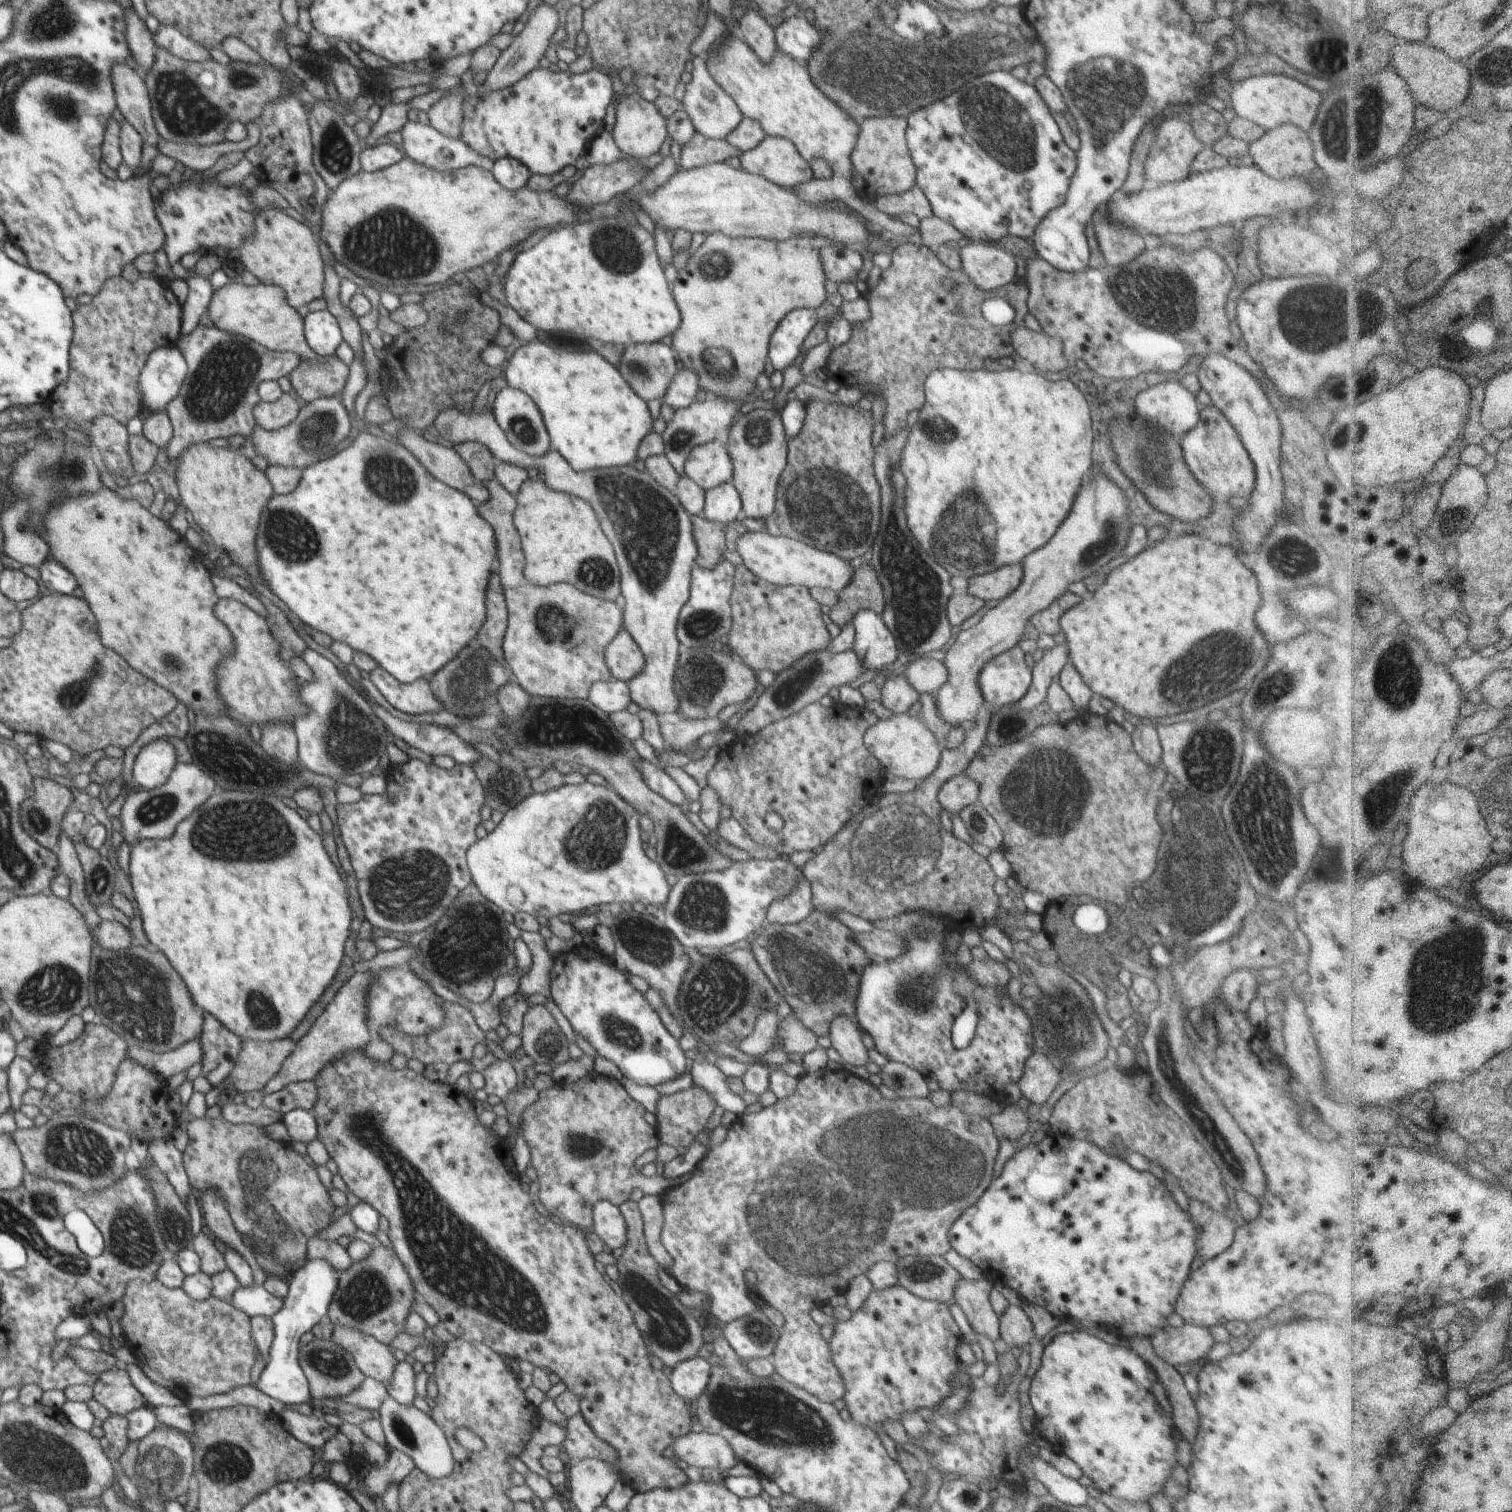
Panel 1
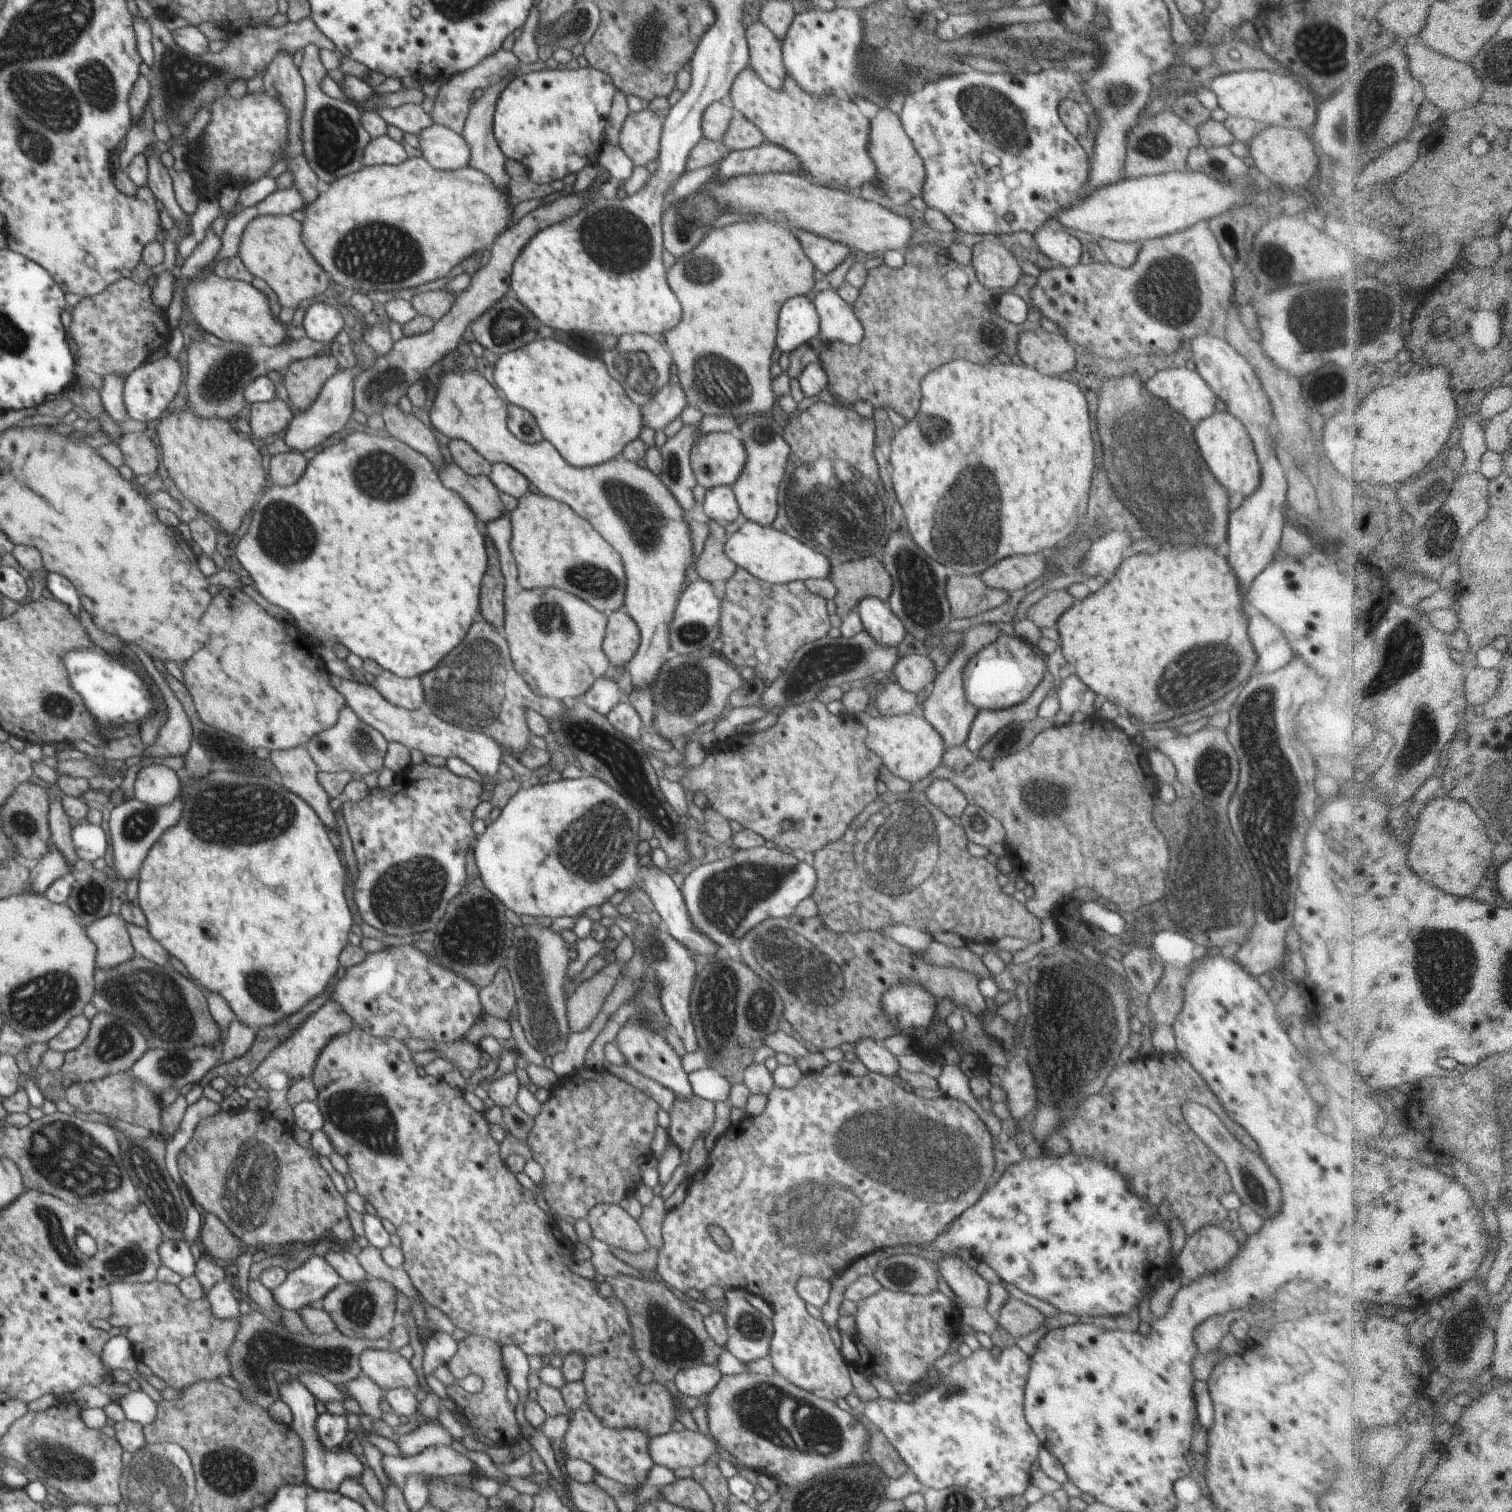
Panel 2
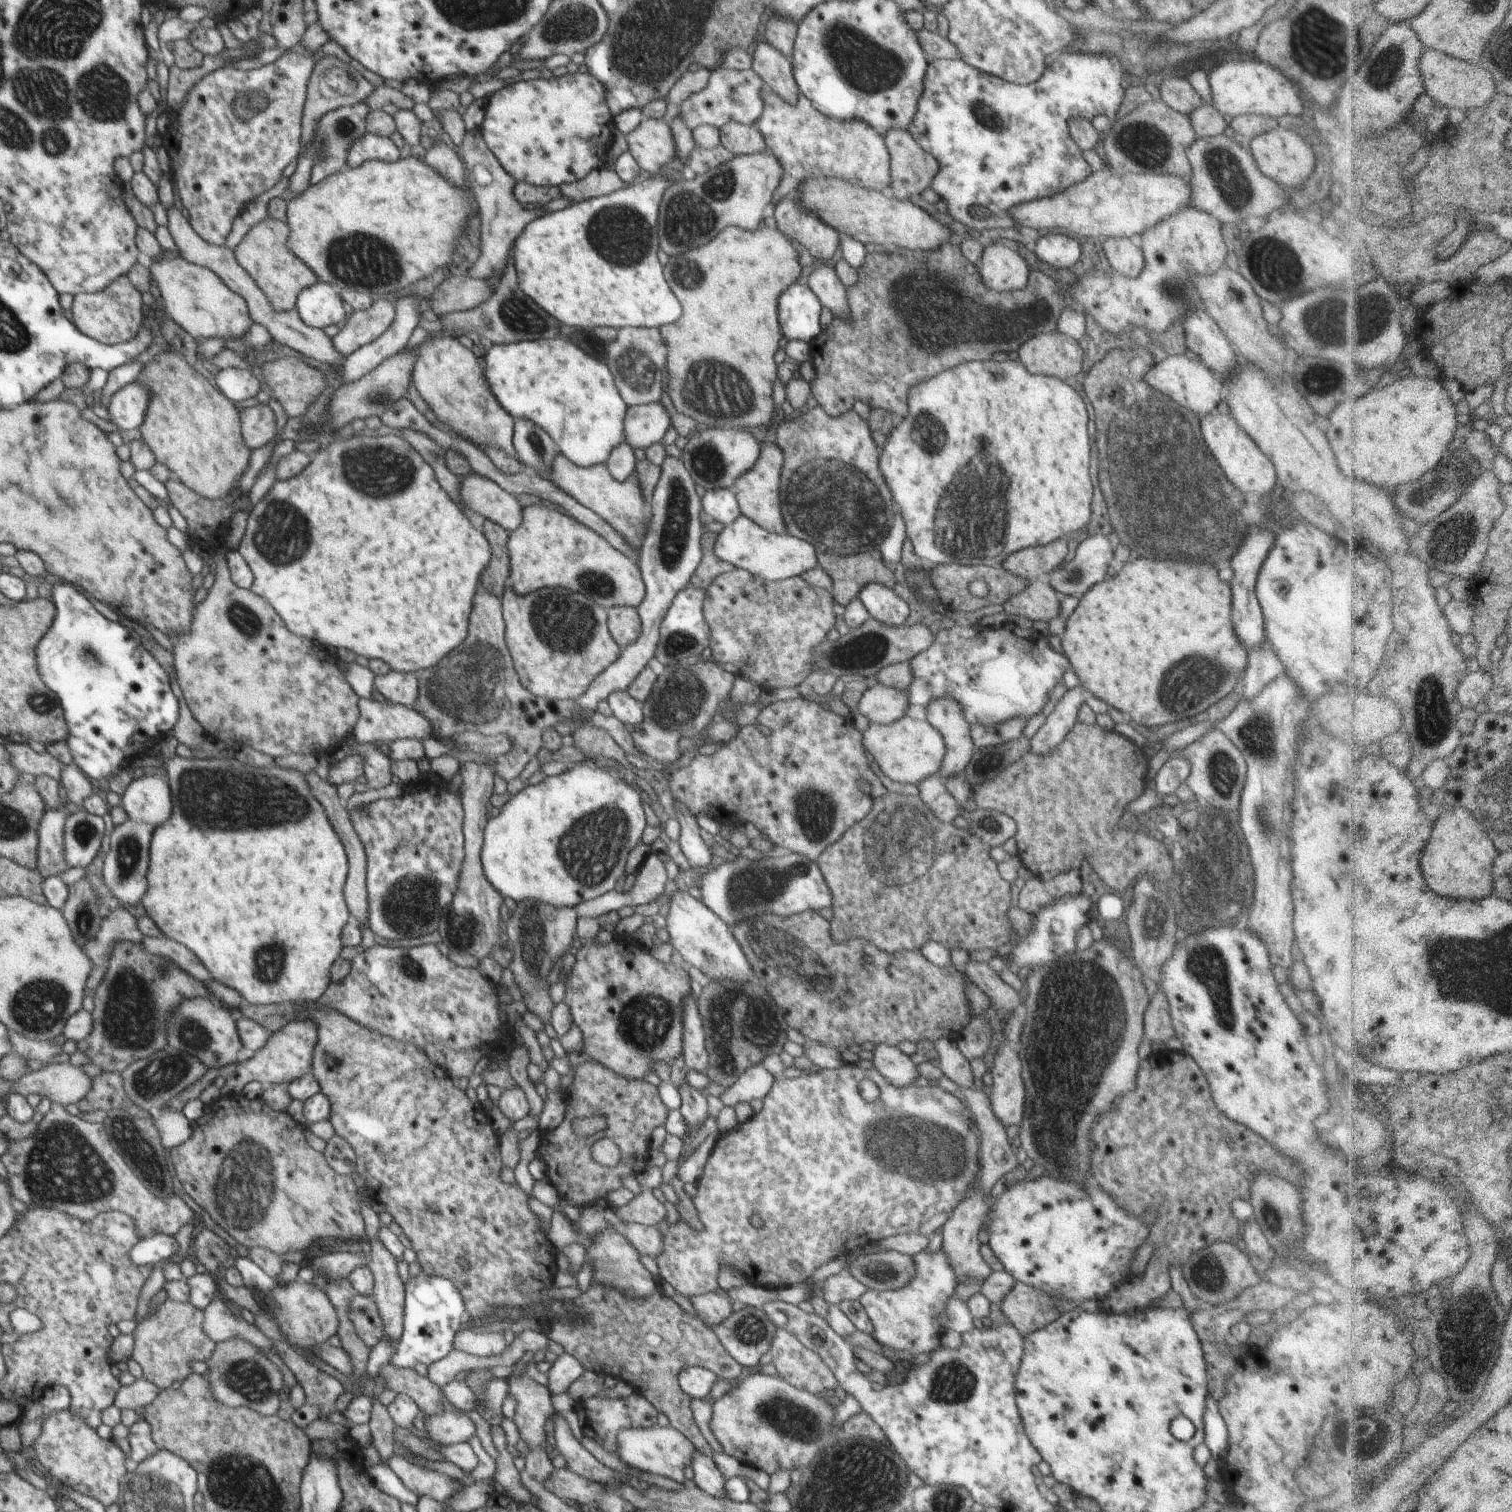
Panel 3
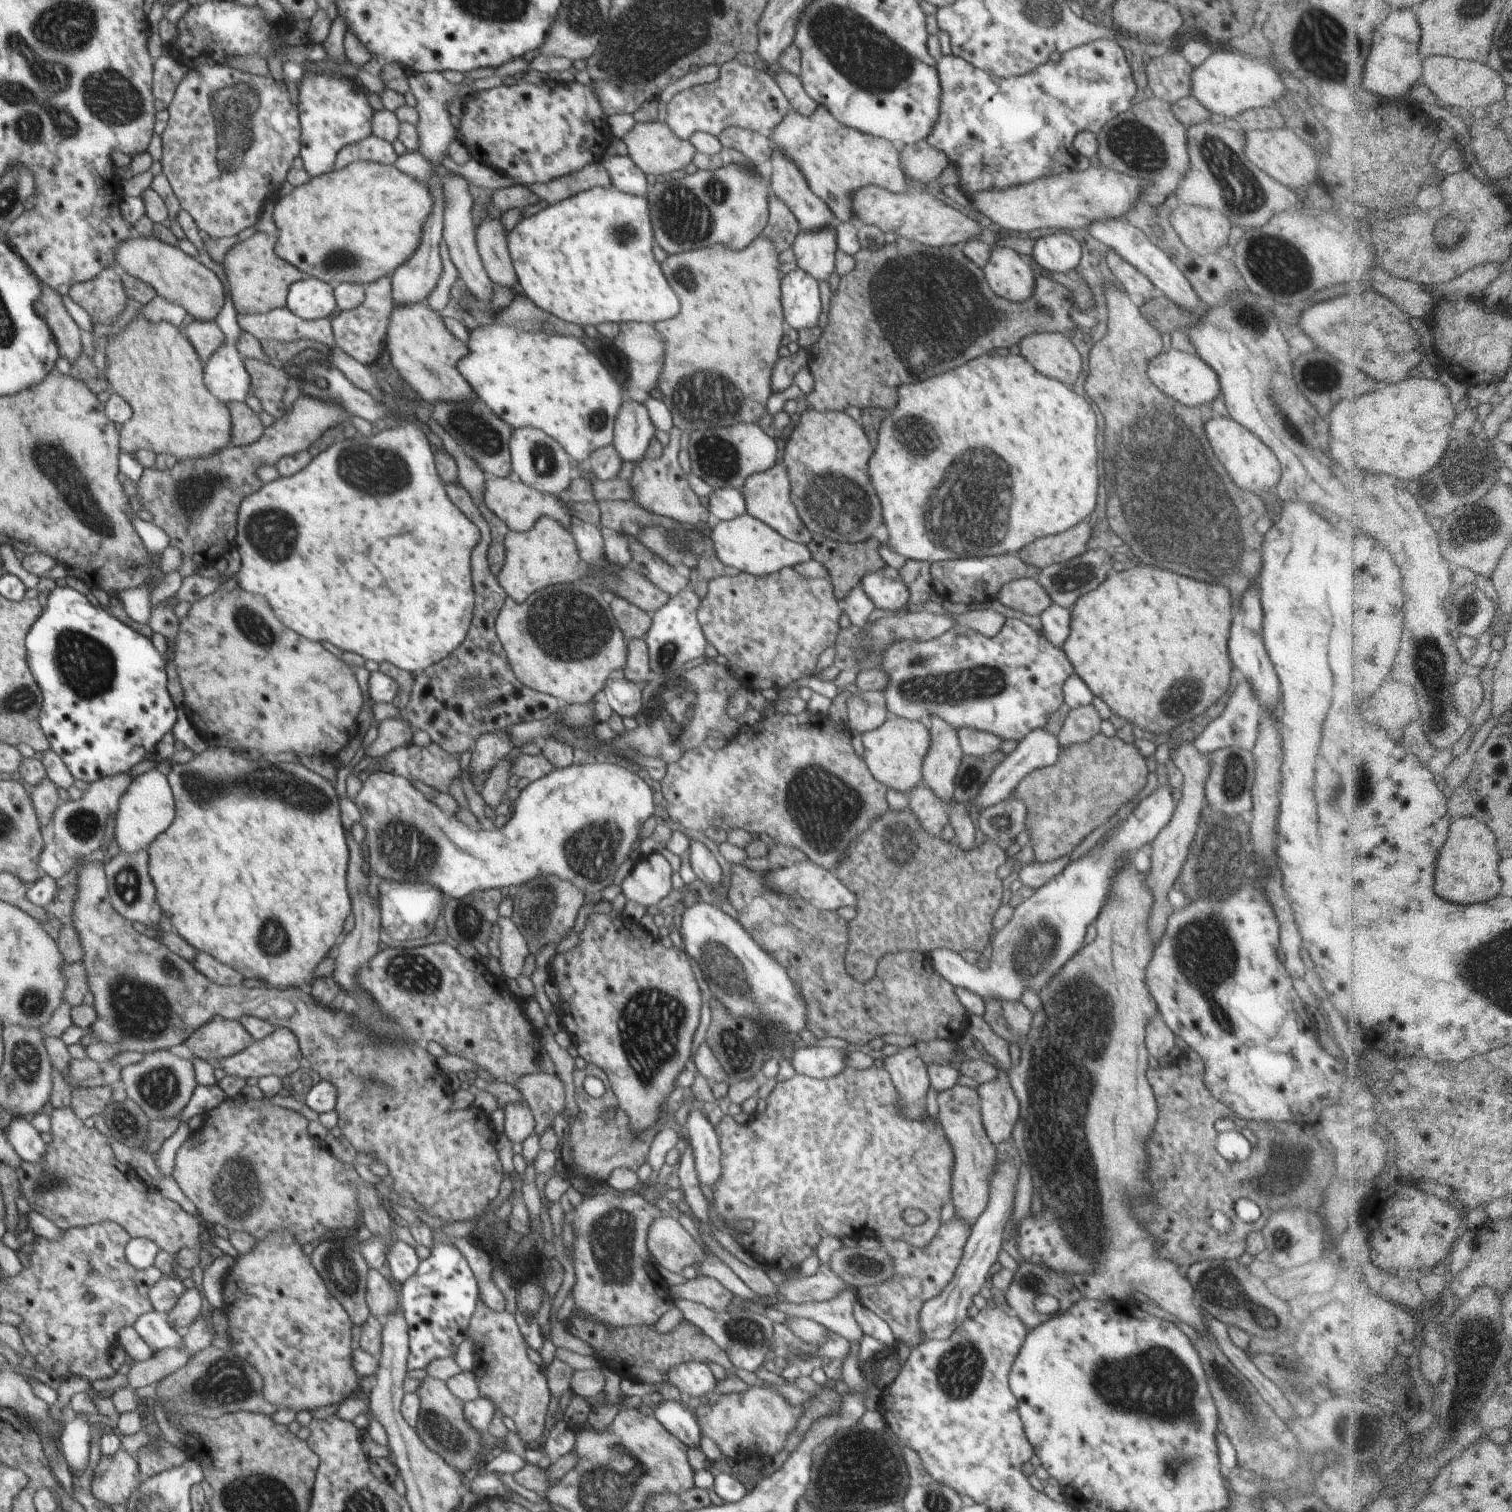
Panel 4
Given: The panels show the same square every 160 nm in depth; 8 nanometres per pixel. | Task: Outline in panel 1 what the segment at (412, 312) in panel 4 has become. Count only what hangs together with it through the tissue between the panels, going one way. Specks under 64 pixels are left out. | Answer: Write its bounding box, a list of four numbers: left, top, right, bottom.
[434,407,697,718]

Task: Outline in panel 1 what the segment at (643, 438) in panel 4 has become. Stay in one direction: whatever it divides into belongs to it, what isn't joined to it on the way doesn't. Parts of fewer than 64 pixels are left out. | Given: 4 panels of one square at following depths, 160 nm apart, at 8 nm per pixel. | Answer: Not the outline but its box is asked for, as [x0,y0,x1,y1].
[662,367,699,410]

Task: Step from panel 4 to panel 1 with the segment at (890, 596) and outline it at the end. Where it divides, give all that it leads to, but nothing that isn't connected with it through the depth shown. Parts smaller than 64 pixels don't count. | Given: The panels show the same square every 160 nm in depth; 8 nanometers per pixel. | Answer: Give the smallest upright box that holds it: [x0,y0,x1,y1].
[852,610,898,670]

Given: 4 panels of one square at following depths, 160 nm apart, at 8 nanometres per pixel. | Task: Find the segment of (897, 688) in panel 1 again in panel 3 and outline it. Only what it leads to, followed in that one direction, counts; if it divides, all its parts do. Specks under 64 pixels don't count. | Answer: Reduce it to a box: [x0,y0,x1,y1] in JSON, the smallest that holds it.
[859,685,910,724]

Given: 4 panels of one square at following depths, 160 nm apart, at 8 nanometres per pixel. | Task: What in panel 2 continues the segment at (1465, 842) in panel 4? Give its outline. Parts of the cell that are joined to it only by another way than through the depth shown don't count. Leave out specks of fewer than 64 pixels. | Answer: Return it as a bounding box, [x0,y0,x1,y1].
[1409,794,1497,897]

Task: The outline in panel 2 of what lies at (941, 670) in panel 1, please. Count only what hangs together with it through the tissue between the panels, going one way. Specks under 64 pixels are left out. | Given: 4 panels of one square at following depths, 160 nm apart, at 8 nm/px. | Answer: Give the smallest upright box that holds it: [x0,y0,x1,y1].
[890,654,936,695]

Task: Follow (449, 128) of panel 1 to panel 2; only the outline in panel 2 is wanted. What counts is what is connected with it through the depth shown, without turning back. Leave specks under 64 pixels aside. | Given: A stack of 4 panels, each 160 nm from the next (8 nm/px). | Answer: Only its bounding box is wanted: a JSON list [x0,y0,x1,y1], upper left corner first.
[431,47,518,135]

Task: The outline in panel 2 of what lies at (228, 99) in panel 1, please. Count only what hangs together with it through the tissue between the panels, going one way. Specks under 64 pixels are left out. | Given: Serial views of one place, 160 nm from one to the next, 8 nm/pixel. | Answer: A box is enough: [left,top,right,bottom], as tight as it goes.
[148,14,338,142]

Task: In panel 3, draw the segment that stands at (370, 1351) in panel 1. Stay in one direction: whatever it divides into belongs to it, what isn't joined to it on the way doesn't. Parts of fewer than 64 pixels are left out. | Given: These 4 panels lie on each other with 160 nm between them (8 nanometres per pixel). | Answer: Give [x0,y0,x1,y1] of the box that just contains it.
[377,1363,444,1415]

